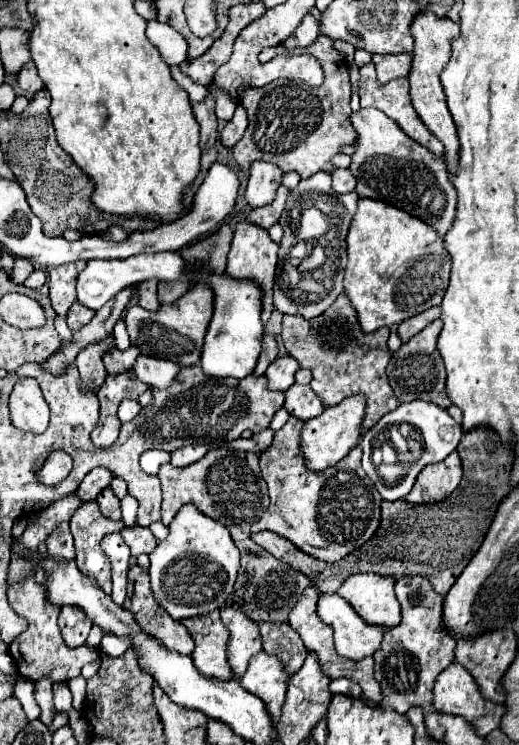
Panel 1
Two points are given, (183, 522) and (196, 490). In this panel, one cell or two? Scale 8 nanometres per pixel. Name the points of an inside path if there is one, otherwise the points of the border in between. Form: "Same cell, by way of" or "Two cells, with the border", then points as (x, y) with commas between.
Two cells, with the border (169, 527), (174, 516), (180, 511), (180, 508), (191, 504), (198, 508), (202, 514), (222, 522), (230, 531), (232, 540), (236, 543)

